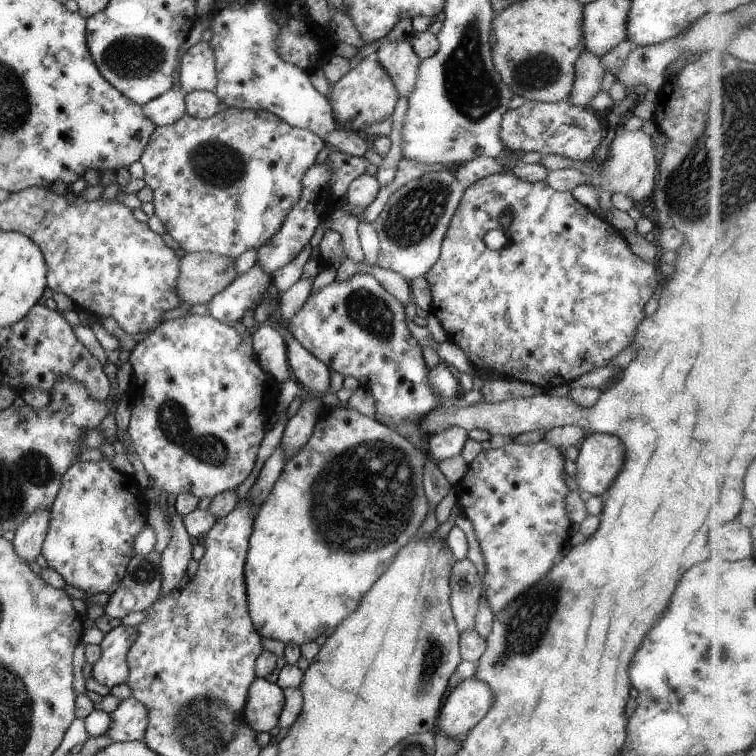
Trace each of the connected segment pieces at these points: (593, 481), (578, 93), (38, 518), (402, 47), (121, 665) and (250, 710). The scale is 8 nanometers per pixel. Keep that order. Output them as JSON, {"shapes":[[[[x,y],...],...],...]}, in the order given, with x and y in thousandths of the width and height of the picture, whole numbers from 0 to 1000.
{"shapes":[[[[778,573],[759,612],[759,635],[771,656],[798,655],[821,622],[821,585],[803,573]]],[[[771,66],[759,82],[759,93],[759,107],[750,135],[766,143],[778,142],[780,132],[795,120],[799,93],[794,77]]],[[[65,671],[46,673],[19,701],[15,720],[28,741],[38,743],[52,735],[60,705],[63,702],[65,676]]],[[[507,54],[493,70],[496,78],[516,101],[528,128],[540,132],[542,122],[546,122],[550,107],[552,86],[556,77],[546,69],[540,54],[512,56]]],[[[161,824],[146,832],[131,849],[132,869],[120,882],[120,896],[131,905],[147,910],[167,902],[169,881],[167,862],[181,844],[181,829]]],[[[336,896],[329,903],[327,921],[320,937],[324,955],[341,972],[356,967],[366,958],[374,934],[373,910],[345,896]]]]}

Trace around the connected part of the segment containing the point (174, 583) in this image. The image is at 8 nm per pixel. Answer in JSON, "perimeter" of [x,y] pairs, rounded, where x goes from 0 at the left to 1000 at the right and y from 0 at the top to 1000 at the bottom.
{"perimeter":[[[231,677],[225,685],[228,705],[218,722],[217,729],[212,733],[212,782],[213,787],[231,780],[246,763],[245,751],[253,741],[253,712],[245,701],[241,683]]]}

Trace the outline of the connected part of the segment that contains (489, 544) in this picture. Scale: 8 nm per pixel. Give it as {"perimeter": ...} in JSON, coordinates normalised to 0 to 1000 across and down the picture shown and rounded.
{"perimeter":[[[718,582],[693,589],[676,585],[657,594],[636,595],[602,643],[602,667],[607,669],[610,683],[622,688],[640,738],[643,796],[653,813],[706,774],[733,747],[729,741],[750,721],[750,712],[759,700],[747,677],[746,661],[751,647],[745,636],[743,601],[743,595]]]}

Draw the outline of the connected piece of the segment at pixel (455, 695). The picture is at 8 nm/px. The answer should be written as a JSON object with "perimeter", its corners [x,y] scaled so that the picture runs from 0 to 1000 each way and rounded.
{"perimeter":[[[628,896],[607,901],[586,923],[574,967],[612,976],[642,947],[649,930],[651,915],[643,902]]]}

